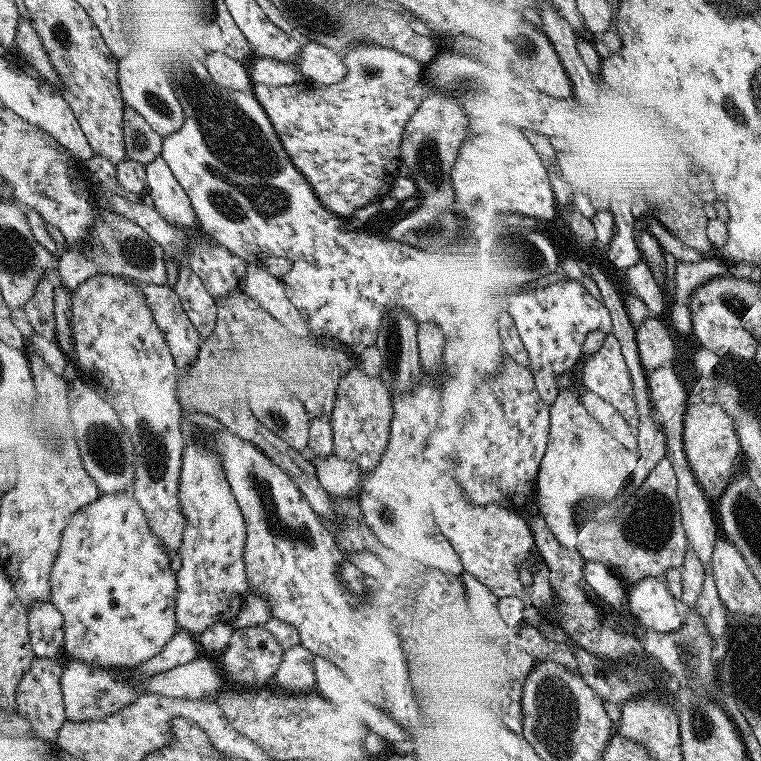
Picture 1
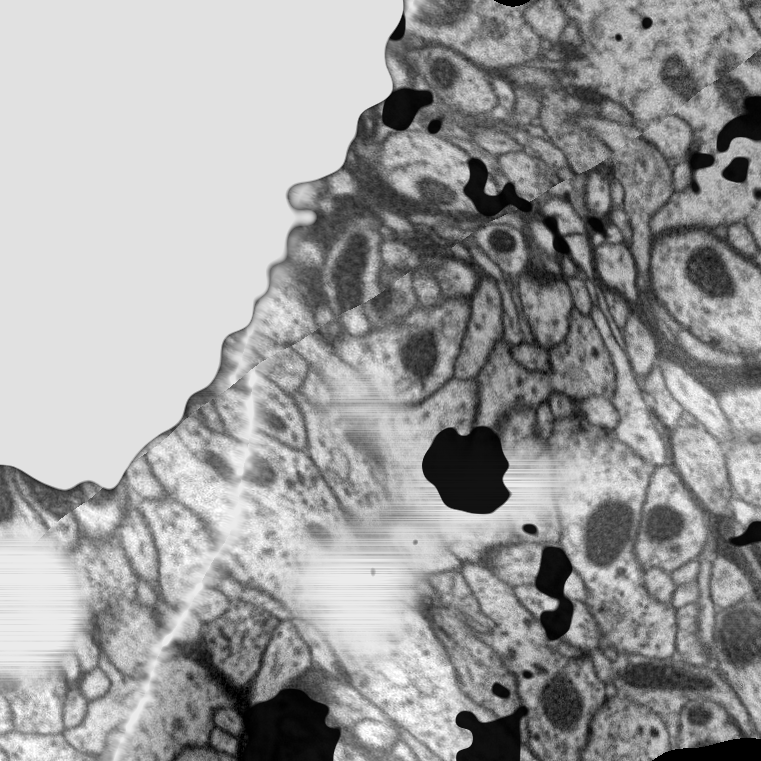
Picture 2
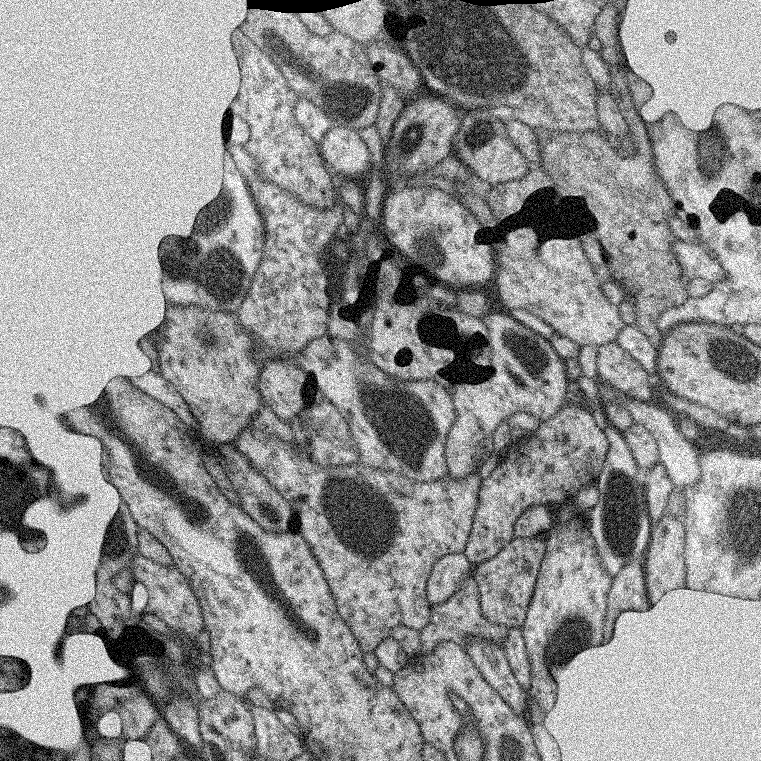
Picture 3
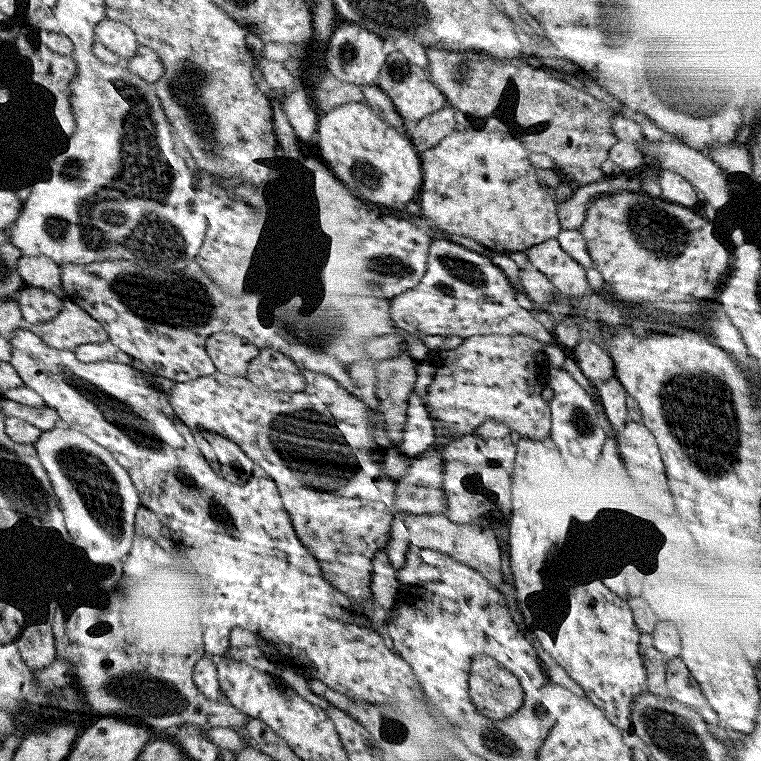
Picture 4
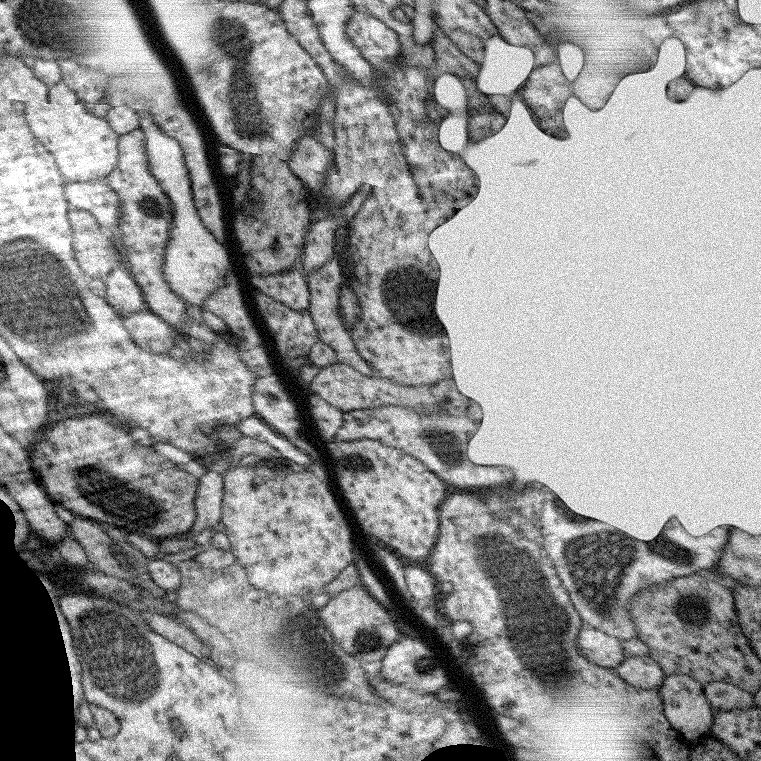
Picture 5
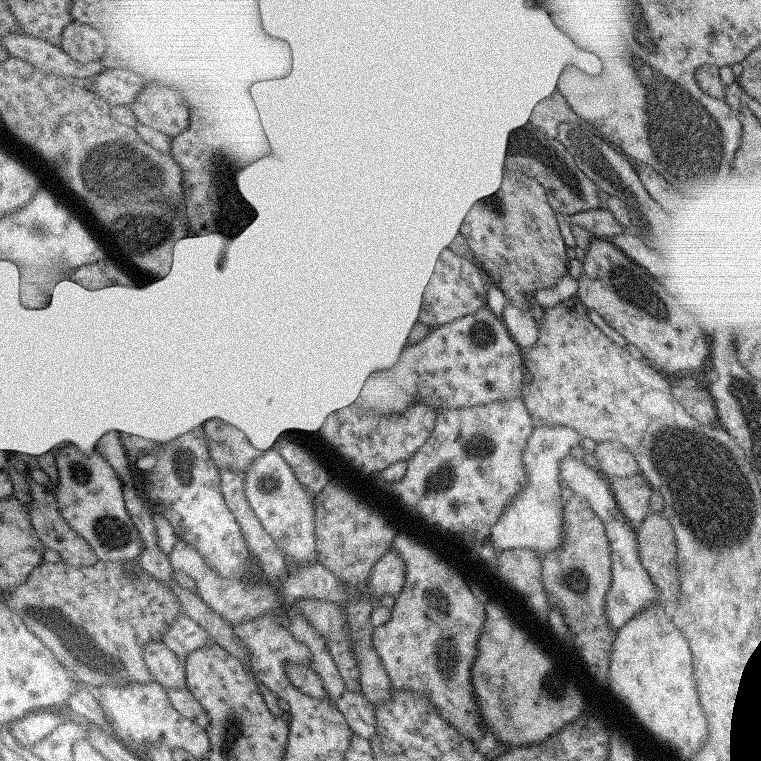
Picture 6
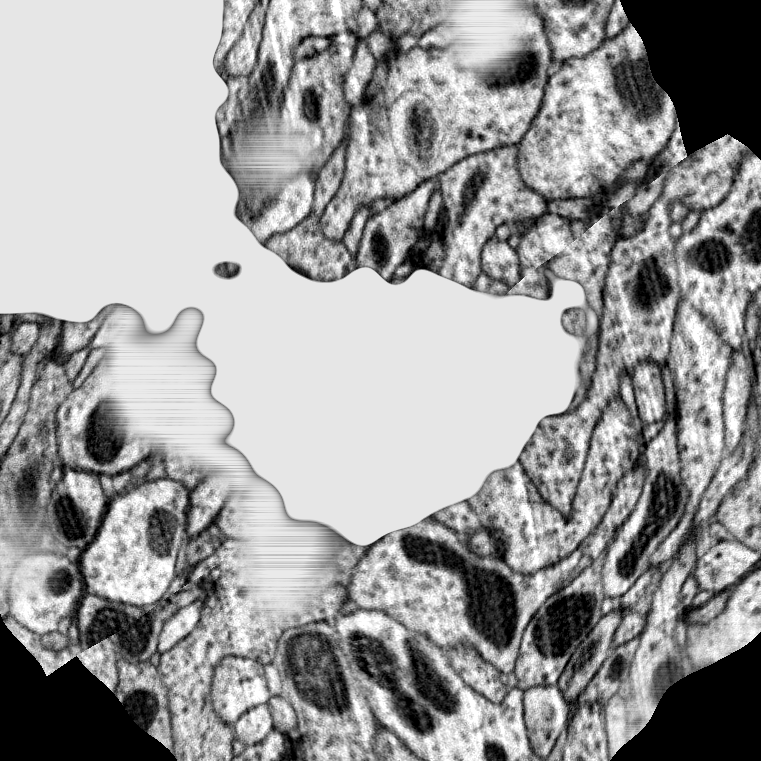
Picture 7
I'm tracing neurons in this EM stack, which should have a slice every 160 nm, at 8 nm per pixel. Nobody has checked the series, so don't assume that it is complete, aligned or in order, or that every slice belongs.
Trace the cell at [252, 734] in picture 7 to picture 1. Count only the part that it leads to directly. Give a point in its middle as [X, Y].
[226, 72]

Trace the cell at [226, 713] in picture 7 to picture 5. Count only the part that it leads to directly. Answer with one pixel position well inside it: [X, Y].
[602, 649]

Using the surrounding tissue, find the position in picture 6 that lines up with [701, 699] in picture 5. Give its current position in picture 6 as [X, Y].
[69, 59]

